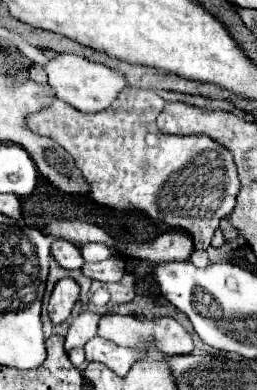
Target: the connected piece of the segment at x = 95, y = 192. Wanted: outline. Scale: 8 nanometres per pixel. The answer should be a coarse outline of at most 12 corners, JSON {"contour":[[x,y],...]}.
{"contour":[[127,86],[101,112],[53,98],[35,134],[97,204],[141,210],[207,250],[239,192],[209,136],[167,136]]}

